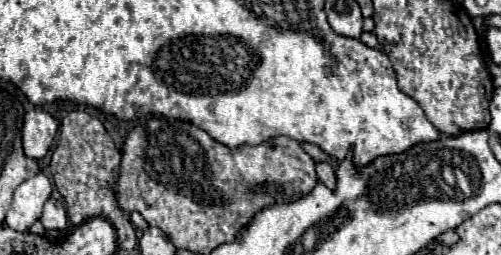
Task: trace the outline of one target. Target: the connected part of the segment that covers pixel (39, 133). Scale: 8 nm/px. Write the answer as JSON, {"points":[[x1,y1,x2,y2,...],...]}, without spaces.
{"points":[[32,109,24,115,24,127,22,127,22,145,24,153,32,159,42,159,54,141,54,135,58,131,58,121,42,111]]}

